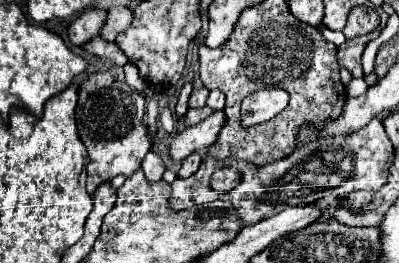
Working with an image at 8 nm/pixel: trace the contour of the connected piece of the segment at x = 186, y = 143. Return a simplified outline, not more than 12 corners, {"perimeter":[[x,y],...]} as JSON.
{"perimeter":[[224,112],[176,134],[172,162],[212,146],[224,124]]}

